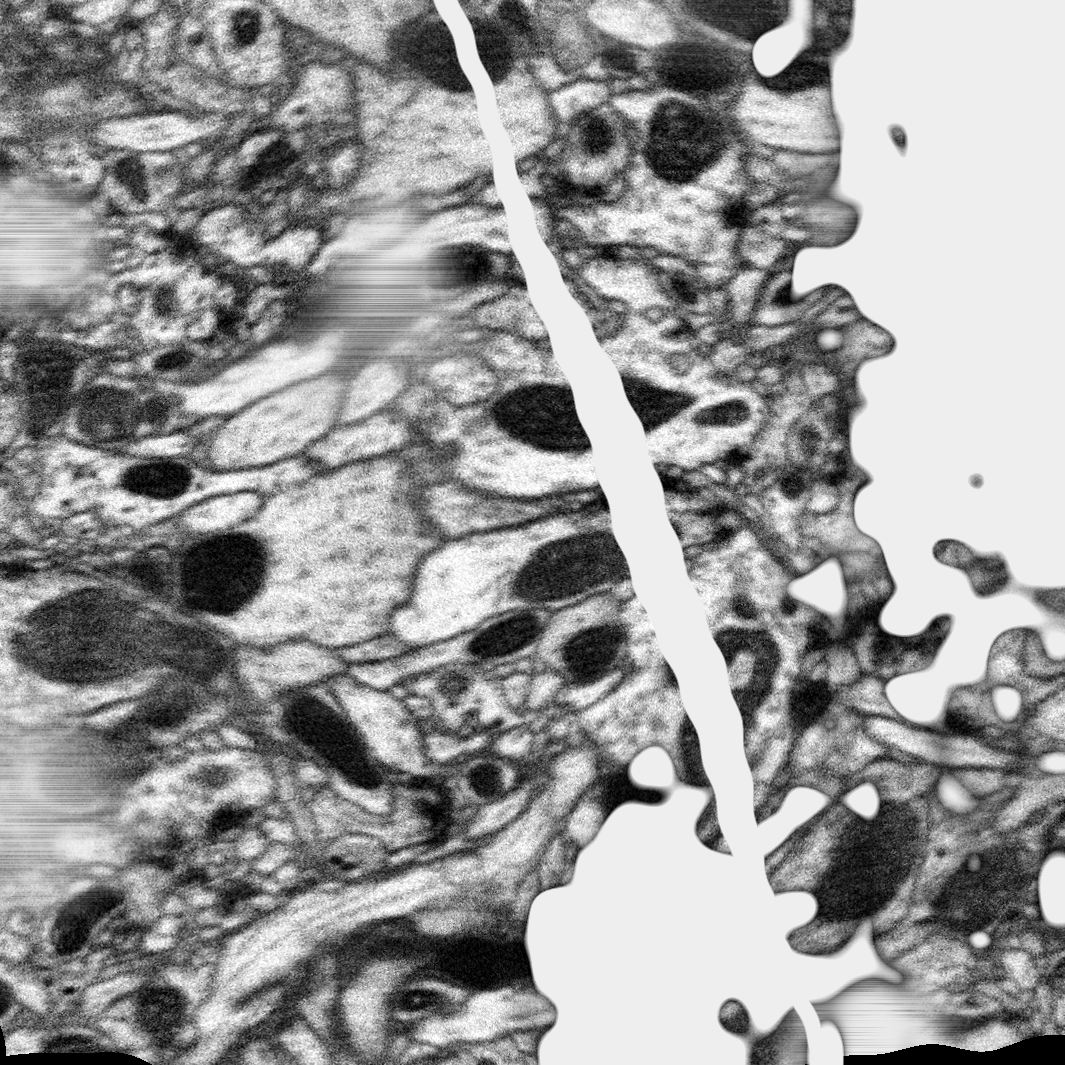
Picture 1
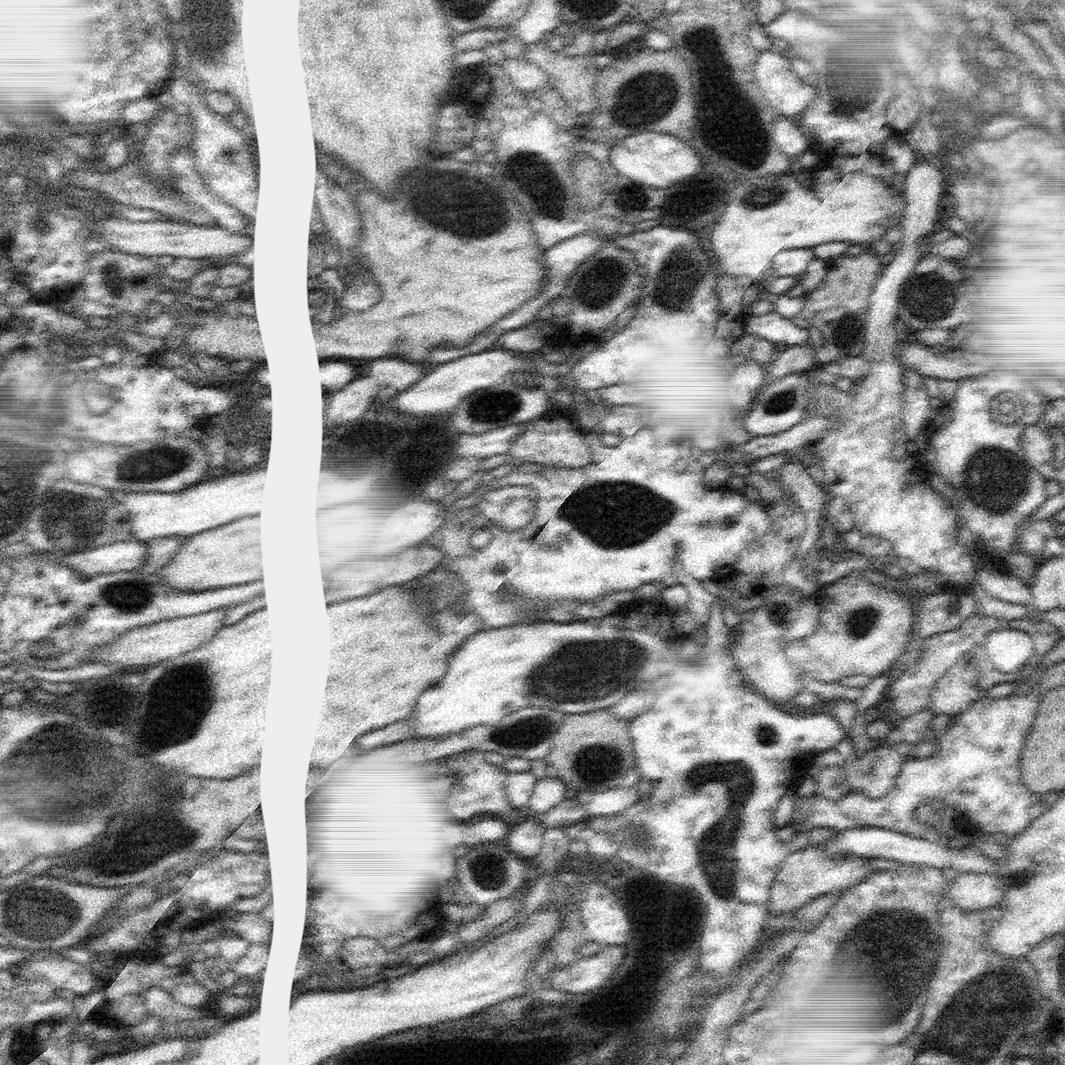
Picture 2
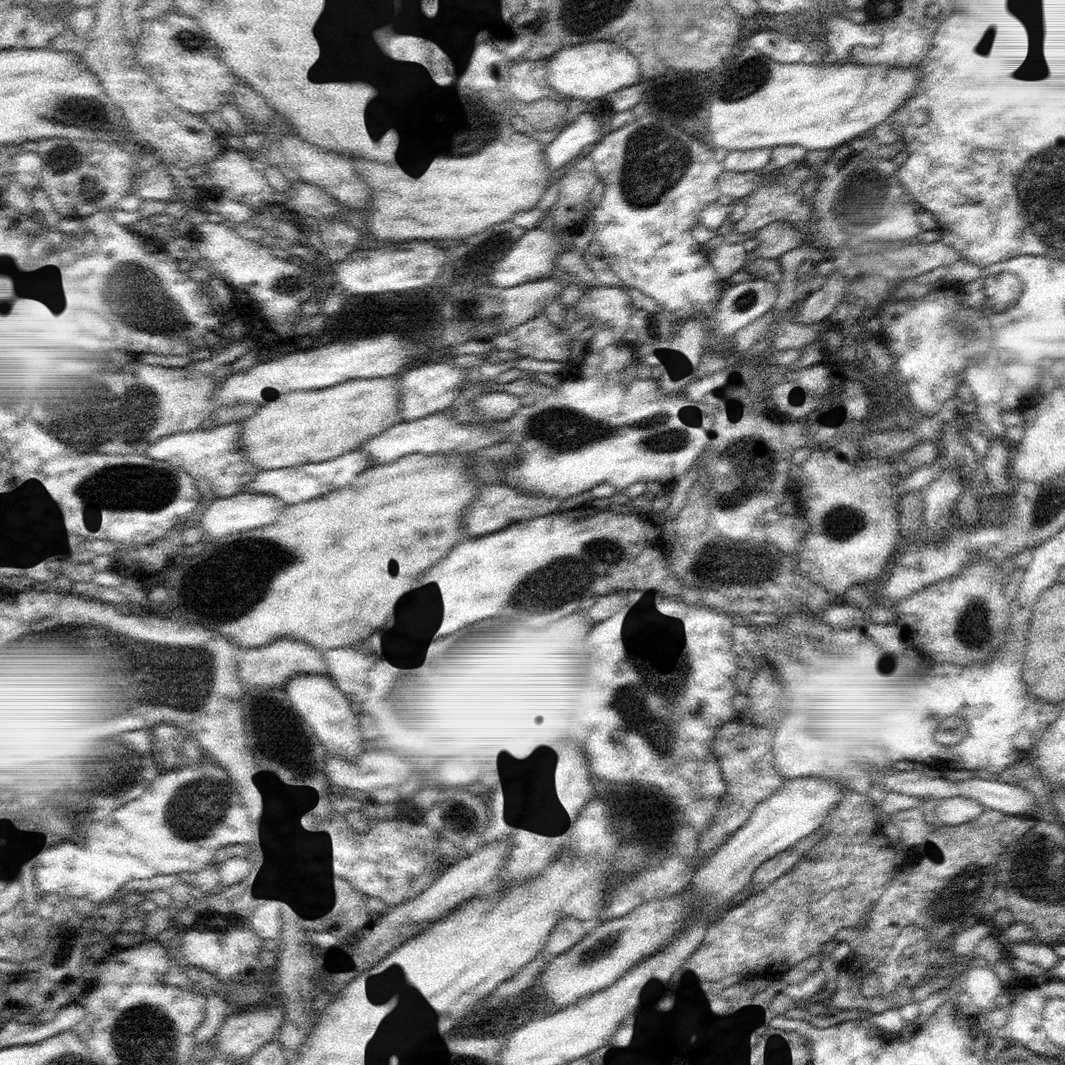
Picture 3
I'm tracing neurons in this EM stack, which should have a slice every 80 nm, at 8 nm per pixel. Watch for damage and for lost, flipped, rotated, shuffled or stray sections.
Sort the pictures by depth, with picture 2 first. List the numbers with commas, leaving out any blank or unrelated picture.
2, 1, 3

